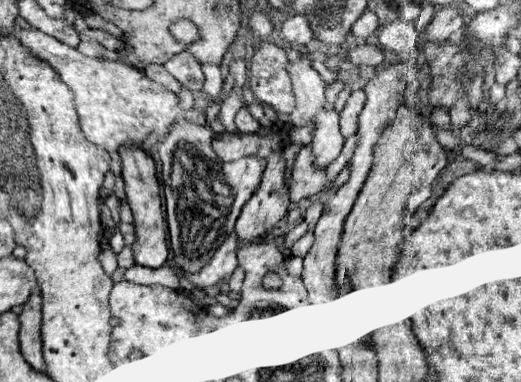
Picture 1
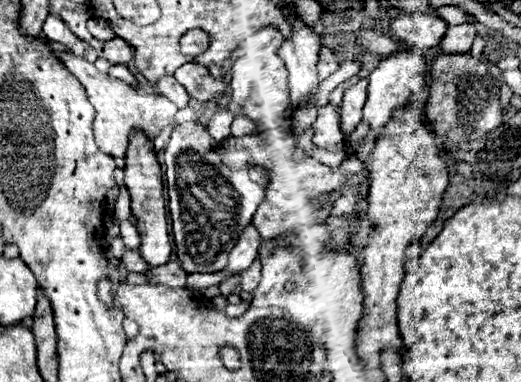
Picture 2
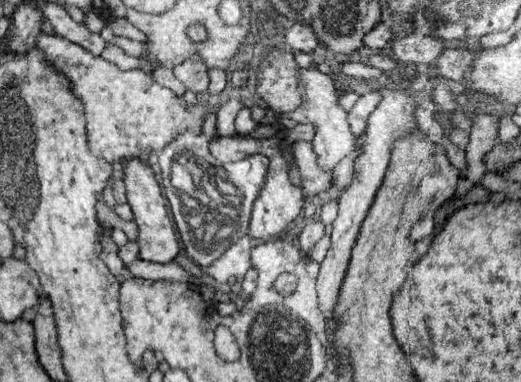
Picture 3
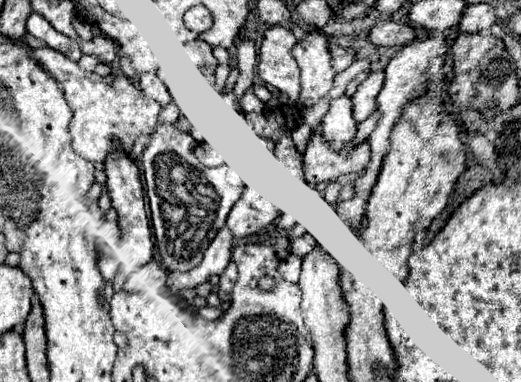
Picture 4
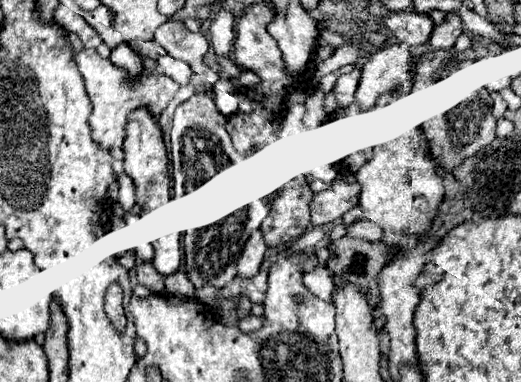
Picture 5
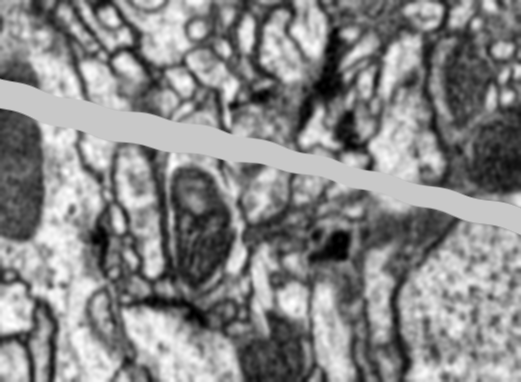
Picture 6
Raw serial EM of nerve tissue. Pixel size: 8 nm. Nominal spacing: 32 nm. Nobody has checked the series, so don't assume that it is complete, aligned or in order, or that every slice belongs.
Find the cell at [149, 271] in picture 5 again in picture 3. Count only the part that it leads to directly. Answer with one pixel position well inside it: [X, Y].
[129, 253]

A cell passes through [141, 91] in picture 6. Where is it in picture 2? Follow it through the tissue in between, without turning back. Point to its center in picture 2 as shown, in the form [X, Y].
[120, 72]

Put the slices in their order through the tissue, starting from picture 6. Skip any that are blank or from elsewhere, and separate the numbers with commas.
6, 5, 2, 4, 1, 3

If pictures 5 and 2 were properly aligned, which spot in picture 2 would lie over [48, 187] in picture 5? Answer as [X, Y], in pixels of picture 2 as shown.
[51, 183]

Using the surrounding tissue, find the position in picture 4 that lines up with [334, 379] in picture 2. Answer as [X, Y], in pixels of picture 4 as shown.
[318, 372]

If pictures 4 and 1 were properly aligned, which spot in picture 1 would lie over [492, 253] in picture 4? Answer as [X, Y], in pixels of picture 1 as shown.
[485, 230]

